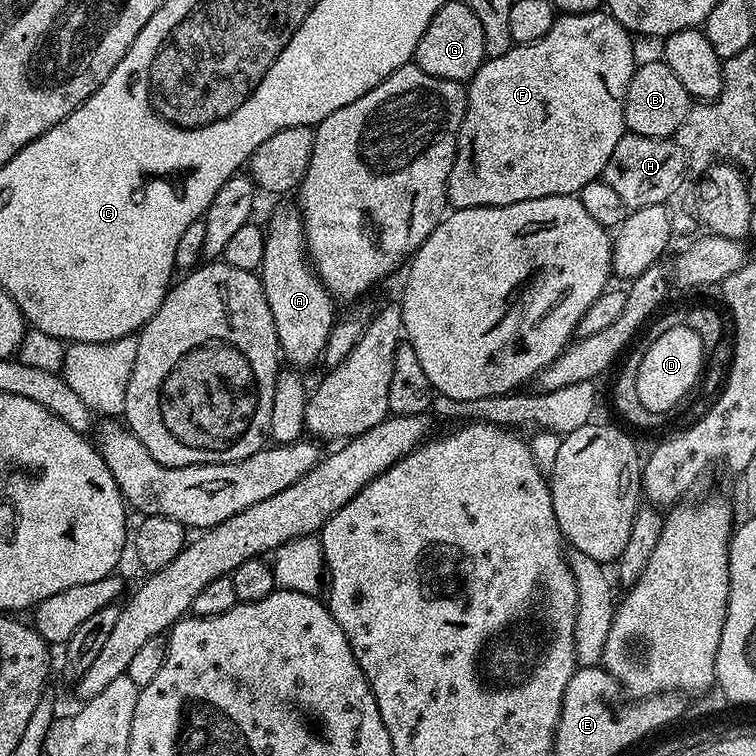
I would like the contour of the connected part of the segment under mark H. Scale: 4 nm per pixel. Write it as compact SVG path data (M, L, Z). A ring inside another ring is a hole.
M625 131L606 162L602 179L622 198L625 209L654 206L671 201L680 179L686 176L686 157L675 139Z

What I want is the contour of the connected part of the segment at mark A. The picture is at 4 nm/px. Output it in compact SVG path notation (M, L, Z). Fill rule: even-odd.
M299 207L276 208L272 217L266 223L266 254L262 254L262 262L259 266L258 275L266 302L270 302L270 310L274 314L274 326L278 330L278 342L283 359L290 362L291 367L297 370L305 370L312 363L319 361L324 354L324 343L330 334L334 323L332 316L333 297L326 294L324 284L318 279L315 271L310 270L307 247L302 246L302 217Z

